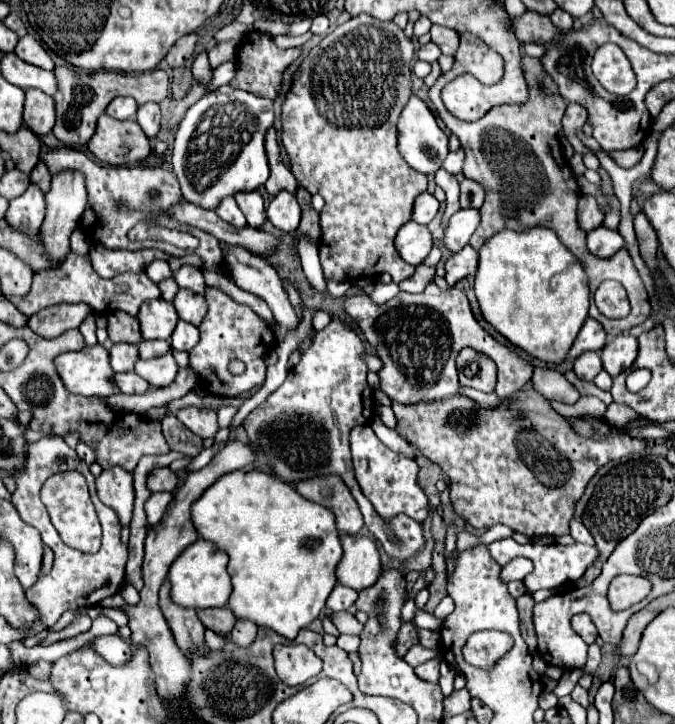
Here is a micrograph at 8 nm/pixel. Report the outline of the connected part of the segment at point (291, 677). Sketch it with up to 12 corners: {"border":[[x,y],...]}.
{"border":[[276,645],[276,673],[302,685],[322,669],[306,645]]}

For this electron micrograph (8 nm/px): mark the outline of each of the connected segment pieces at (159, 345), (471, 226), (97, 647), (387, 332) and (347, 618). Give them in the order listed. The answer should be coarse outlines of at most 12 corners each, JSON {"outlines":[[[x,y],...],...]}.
{"outlines":[[[142,341],[140,357],[160,357],[170,349],[170,341]],[[478,209],[448,219],[444,249],[456,253],[476,231]],[[120,635],[94,637],[92,647],[108,665],[126,665],[132,649]],[[430,283],[344,307],[382,361],[380,389],[456,395],[456,357],[496,363],[502,399],[534,369],[478,325],[464,291]],[[352,611],[332,613],[338,631],[360,635],[364,625]]]}

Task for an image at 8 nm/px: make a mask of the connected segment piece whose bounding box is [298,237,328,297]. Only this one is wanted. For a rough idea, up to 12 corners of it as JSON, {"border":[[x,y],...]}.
{"border":[[306,237],[298,243],[298,255],[308,283],[326,297],[326,279],[318,261],[318,245]]}

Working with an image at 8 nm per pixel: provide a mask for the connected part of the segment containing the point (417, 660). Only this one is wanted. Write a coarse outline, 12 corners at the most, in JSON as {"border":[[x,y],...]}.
{"border":[[420,645],[410,647],[404,655],[412,667],[432,659],[438,651],[424,649]]}

